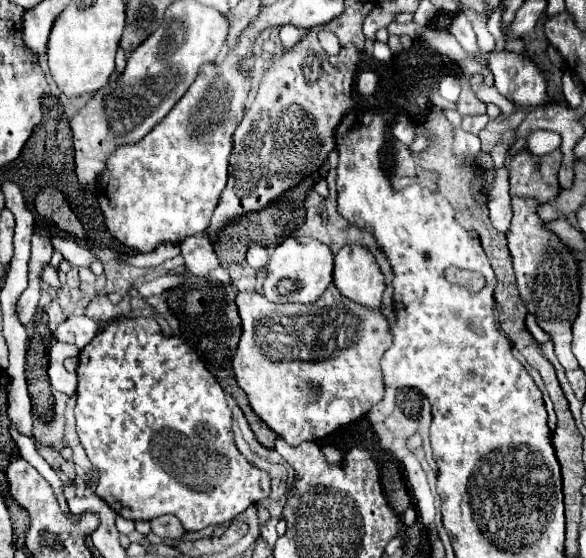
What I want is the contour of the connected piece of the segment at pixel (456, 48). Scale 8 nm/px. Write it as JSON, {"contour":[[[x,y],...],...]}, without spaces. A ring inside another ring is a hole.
{"contour":[[[392,22],[392,24],[388,26],[388,32],[390,32],[390,34],[396,34],[396,36],[406,34],[406,36],[410,36],[410,38],[420,38],[420,40],[424,40],[430,48],[434,48],[436,52],[440,52],[440,54],[444,54],[444,56],[448,56],[450,60],[456,62],[463,73],[471,75],[473,72],[479,73],[483,76],[487,86],[494,86],[494,77],[490,70],[468,56],[468,54],[460,48],[460,44],[456,42],[456,38],[454,38],[450,32],[446,32],[446,30],[432,30],[430,26],[420,26],[420,24],[416,24],[416,22],[410,22],[410,24],[396,24],[396,22]]]}

